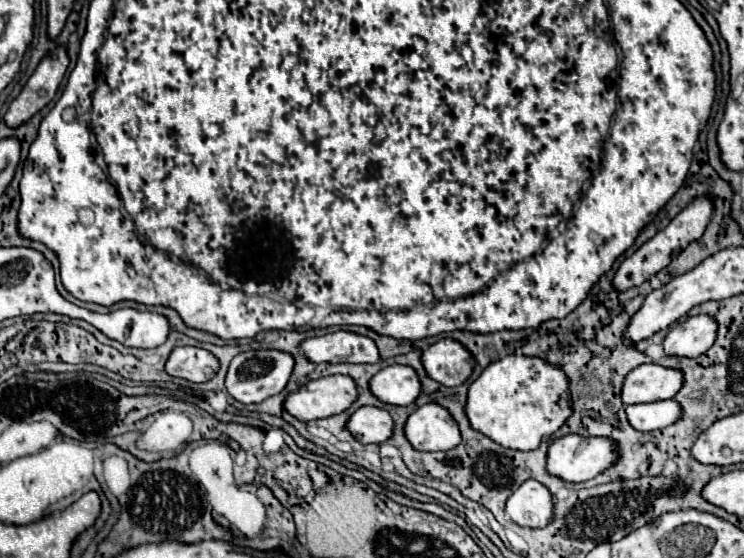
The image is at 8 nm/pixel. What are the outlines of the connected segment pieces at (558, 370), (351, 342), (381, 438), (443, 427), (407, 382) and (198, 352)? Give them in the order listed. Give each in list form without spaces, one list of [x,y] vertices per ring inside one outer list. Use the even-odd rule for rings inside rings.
[[[506,355],[500,361],[490,363],[484,373],[470,385],[466,413],[470,425],[492,441],[502,447],[518,449],[518,451],[532,451],[538,449],[544,437],[556,433],[564,421],[572,413],[572,397],[570,397],[570,381],[560,365],[552,365],[540,357],[526,357],[526,355]]]
[[[334,331],[302,343],[304,355],[314,363],[378,363],[380,353],[370,337],[352,331]]]
[[[360,407],[348,419],[348,429],[360,443],[384,443],[394,431],[394,421],[386,409]]]
[[[428,403],[416,409],[406,421],[406,437],[418,451],[448,451],[460,441],[460,429],[448,409]]]
[[[390,365],[378,371],[370,381],[372,393],[390,405],[412,405],[422,393],[418,375],[408,365]]]
[[[176,347],[166,363],[166,371],[194,383],[208,381],[218,371],[218,359],[200,347]]]

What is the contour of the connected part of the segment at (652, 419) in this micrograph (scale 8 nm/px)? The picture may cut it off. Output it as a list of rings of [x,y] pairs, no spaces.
[[[676,399],[644,403],[644,405],[628,405],[626,407],[628,421],[638,431],[654,431],[666,425],[672,425],[682,419],[682,405]]]

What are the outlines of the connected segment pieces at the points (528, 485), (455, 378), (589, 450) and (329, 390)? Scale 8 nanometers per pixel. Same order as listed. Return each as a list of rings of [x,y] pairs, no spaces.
[[[528,479],[508,499],[506,515],[522,527],[546,527],[554,521],[552,493],[540,481]]]
[[[440,339],[424,351],[422,363],[434,381],[446,387],[458,387],[472,375],[476,359],[460,341]]]
[[[566,435],[556,439],[548,447],[548,471],[568,483],[582,483],[594,479],[598,473],[610,469],[618,461],[618,445],[610,441],[610,437],[582,437],[582,435]]]
[[[330,375],[290,393],[284,399],[284,409],[300,421],[314,421],[346,411],[358,399],[358,387],[348,375]]]

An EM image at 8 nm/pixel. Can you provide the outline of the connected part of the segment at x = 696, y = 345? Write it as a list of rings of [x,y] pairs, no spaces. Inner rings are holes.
[[[696,315],[688,317],[682,323],[670,327],[664,339],[666,355],[678,357],[698,357],[706,353],[716,341],[718,323],[710,315]]]

